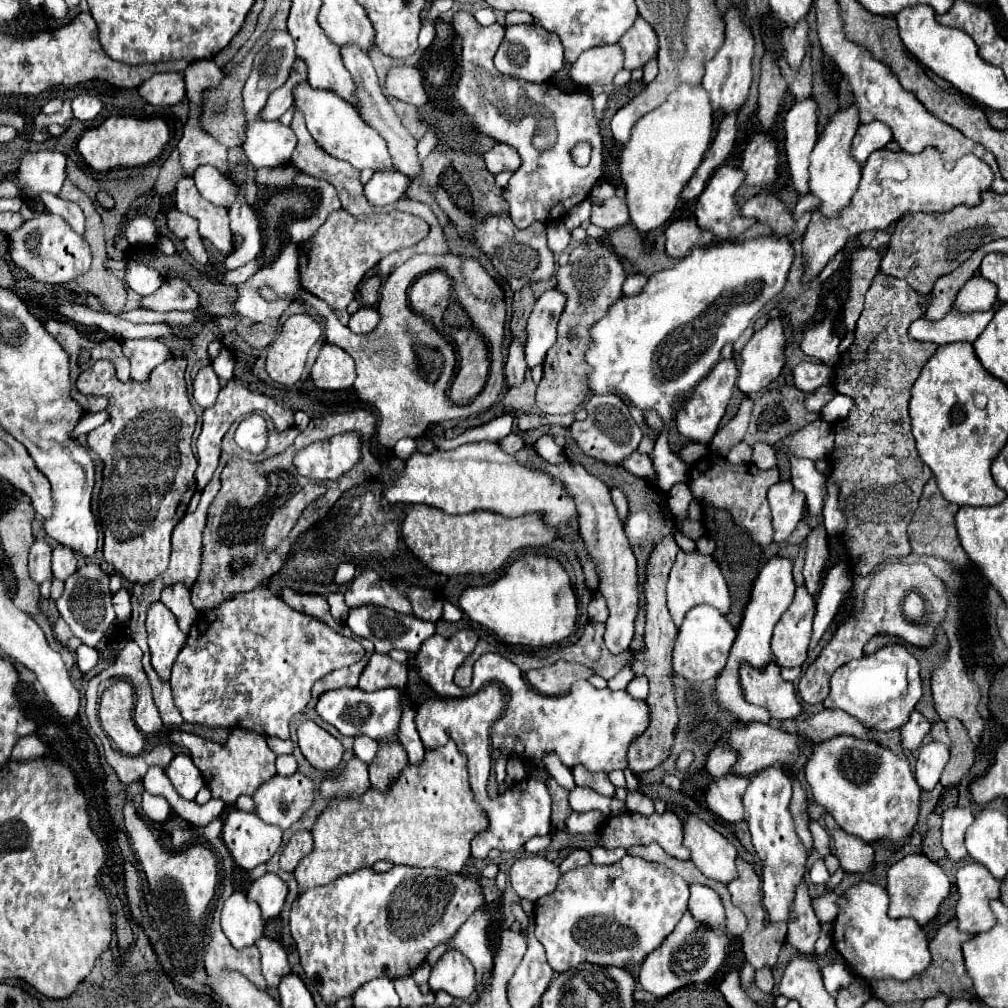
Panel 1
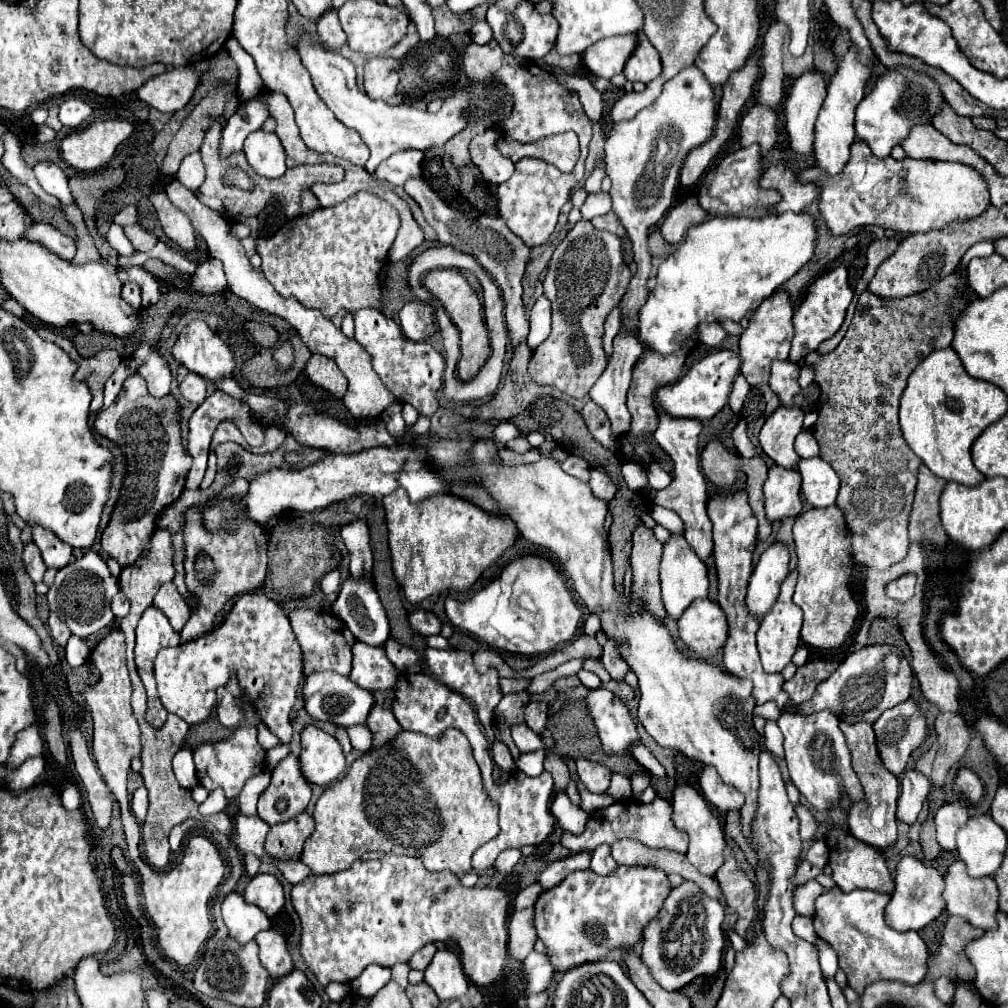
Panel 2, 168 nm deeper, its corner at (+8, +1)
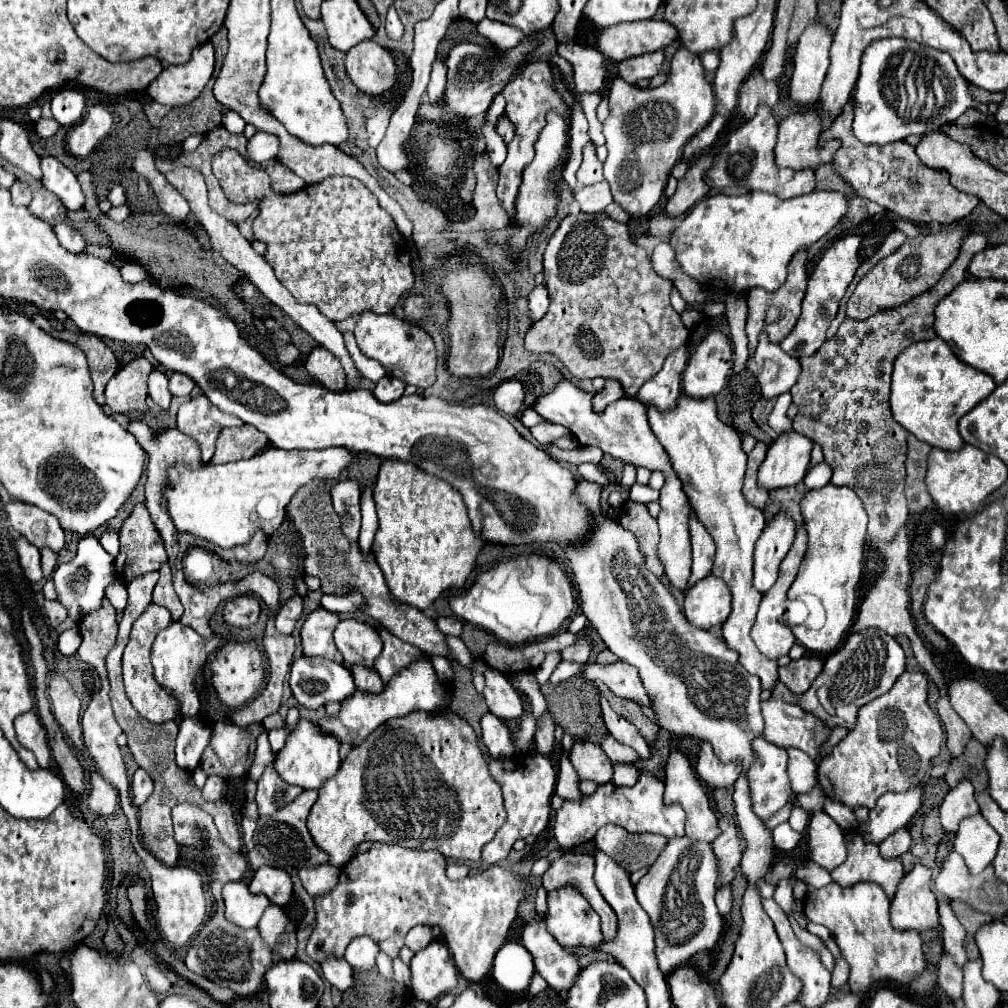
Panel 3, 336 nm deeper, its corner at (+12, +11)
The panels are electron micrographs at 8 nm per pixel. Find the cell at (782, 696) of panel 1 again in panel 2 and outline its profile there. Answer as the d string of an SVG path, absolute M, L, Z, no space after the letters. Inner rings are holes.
M744 488L728 492L728 494L712 494L706 502L706 510L710 520L714 522L714 562L718 570L718 604L726 612L728 618L728 640L724 644L724 668L732 672L738 678L750 678L754 684L754 698L758 704L764 704L768 700L774 700L778 708L782 708L788 702L788 696L782 690L784 678L782 674L766 674L756 648L756 630L758 620L750 614L746 606L746 588L752 574L752 554L756 548L756 526L758 520L754 518Z

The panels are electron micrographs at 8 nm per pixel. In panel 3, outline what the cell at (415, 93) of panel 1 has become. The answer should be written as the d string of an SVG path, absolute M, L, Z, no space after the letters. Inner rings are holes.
M372 40L360 42L348 50L346 72L358 90L374 96L388 92L396 80L396 64L392 54Z

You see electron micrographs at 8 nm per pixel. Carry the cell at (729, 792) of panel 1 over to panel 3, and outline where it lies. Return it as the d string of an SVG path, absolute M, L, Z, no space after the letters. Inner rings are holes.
M708 742L702 744L696 772L704 784L712 788L730 788L734 786L740 770L740 764L722 764L720 758L712 752L712 746Z

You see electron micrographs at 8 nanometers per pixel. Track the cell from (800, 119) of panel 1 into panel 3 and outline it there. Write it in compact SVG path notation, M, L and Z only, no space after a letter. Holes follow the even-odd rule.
M812 24L800 36L794 54L794 74L790 80L790 98L802 108L812 108L818 102L820 88L828 70L828 50L832 34L822 24Z

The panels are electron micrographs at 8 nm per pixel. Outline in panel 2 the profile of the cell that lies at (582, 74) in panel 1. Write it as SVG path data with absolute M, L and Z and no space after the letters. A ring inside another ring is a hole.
M636 34L610 36L592 44L582 54L582 62L592 74L600 78L612 78L624 70L624 64L632 56L636 46L638 46Z

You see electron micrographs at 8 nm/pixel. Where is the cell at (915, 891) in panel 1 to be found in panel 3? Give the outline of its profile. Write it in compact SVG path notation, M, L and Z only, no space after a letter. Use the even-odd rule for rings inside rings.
M916 864L898 884L890 904L890 922L896 930L928 930L938 926L938 900L932 890L932 874Z

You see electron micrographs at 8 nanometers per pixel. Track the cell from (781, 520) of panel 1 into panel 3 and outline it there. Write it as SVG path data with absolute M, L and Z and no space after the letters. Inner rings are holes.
M798 432L778 436L760 466L758 486L764 490L778 490L792 488L802 482L806 470L810 468L810 450L812 440Z

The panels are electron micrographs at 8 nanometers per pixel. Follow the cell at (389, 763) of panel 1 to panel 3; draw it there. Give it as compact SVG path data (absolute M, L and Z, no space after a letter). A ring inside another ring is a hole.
M352 668L352 674L354 674L356 688L360 692L380 694L384 690L384 682L380 680L380 676L376 674L374 668Z

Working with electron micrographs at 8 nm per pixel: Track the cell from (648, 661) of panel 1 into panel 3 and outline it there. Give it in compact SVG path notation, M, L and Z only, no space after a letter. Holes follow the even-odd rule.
M628 500L618 514L618 522L622 528L630 530L638 544L640 544L640 552L646 558L648 570L656 576L662 578L662 562L656 556L656 546L658 546L658 524L656 520L650 516L648 508L644 504L636 504L632 500Z

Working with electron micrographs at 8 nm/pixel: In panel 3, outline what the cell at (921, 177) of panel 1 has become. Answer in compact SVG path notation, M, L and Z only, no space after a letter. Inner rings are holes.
M852 104L844 108L844 112L838 116L838 120L832 122L828 130L820 136L820 146L824 146L828 140L840 140L842 146L834 154L834 172L842 176L858 196L876 202L878 206L892 210L896 216L916 222L916 224L948 224L960 218L966 218L972 214L972 210L978 206L978 198L966 192L958 192L958 188L952 188L948 180L948 172L936 172L936 168L924 168L920 164L920 158L916 156L914 148L906 142L892 142L886 146L878 144L862 144L856 140L852 132Z

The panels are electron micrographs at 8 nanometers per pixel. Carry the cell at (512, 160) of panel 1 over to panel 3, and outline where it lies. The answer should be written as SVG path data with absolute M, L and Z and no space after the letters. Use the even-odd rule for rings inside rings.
M500 116L500 120L498 120L498 134L504 138L504 142L508 144L508 142L512 142L512 138L516 136L516 126L506 118L506 116Z

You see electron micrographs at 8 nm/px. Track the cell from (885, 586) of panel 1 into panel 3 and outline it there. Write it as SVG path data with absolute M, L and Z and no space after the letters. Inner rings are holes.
M802 656L800 660L792 660L788 666L778 670L780 682L786 684L794 694L802 694L822 672L822 666L824 662L820 656Z

